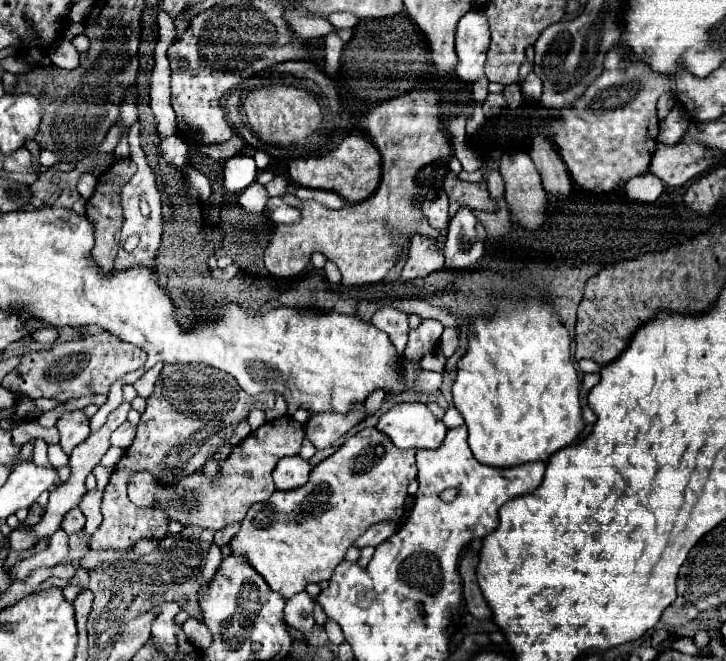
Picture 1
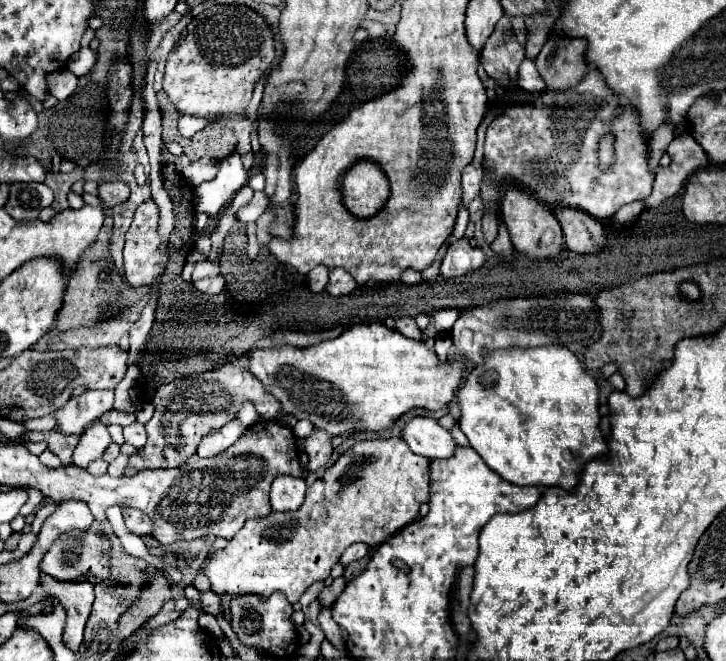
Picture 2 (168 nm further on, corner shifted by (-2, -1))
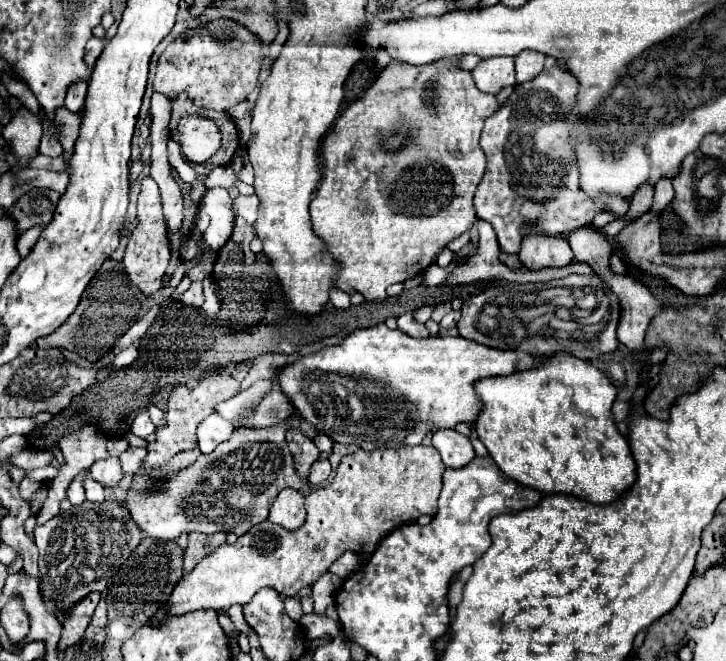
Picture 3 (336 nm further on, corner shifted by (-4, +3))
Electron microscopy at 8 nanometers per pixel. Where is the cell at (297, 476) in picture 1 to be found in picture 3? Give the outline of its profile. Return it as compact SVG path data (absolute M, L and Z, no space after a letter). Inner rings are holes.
M286 488L284 492L280 492L280 496L276 498L276 502L270 508L270 522L280 524L288 530L296 530L304 524L306 520L306 510L304 510L304 496L298 490Z

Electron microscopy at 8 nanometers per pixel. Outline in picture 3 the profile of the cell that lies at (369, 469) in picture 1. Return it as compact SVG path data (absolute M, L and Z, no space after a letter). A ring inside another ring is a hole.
M404 446L398 450L376 450L376 452L366 452L366 450L356 450L348 456L342 458L334 482L314 490L312 494L306 496L306 524L296 530L288 532L286 528L280 528L278 524L272 524L266 520L264 524L258 524L256 528L250 528L244 536L238 538L236 544L222 544L216 548L212 554L208 554L192 572L184 574L180 582L176 584L172 596L168 598L168 606L160 610L152 622L154 628L160 628L160 624L166 620L166 616L182 616L194 610L216 610L224 612L234 604L248 604L254 594L270 586L278 590L282 596L296 596L300 588L312 586L314 580L318 580L328 566L340 558L344 552L356 552L358 556L362 554L372 554L380 540L388 536L392 530L396 530L402 524L416 522L418 516L436 514L436 500L440 494L440 480L442 472L446 470L440 454L432 446Z

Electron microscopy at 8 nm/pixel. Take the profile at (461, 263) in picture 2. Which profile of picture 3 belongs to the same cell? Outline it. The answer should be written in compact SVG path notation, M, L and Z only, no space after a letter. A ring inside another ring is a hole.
M460 260L460 262L452 262L448 268L428 268L426 270L426 274L424 274L424 280L422 280L422 284L424 286L436 286L436 284L442 284L446 278L448 278L448 274L452 274L452 270L458 266L458 264L462 264L464 260Z

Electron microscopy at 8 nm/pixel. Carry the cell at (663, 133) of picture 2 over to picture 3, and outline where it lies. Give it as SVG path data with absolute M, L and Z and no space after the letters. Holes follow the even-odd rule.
M644 184L636 194L634 194L634 198L632 198L632 202L630 202L630 212L628 214L624 214L624 218L626 220L636 220L636 218L640 218L642 214L646 214L648 210L650 210L650 206L652 206L652 196L654 196L654 188L650 186L650 184Z

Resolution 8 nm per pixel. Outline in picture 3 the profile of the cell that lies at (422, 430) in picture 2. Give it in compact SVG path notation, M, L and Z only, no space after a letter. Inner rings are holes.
M440 430L432 434L432 446L440 452L446 468L464 468L476 456L470 440L456 430Z

